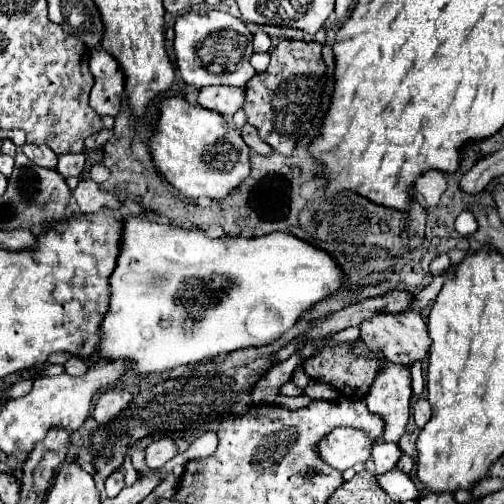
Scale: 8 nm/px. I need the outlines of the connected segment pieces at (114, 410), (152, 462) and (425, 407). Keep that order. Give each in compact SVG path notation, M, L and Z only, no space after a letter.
M113 387L107 389L105 393L101 393L101 397L95 403L93 409L93 419L97 423L107 423L111 421L119 411L123 411L131 401L131 393L123 387Z
M159 439L145 449L145 465L149 469L157 469L165 465L169 459L173 459L175 455L177 455L175 443L171 439Z
M425 397L417 399L417 401L413 403L413 419L415 419L417 427L423 429L425 423L429 421L429 417L431 417L431 405L429 405L429 401L427 401Z

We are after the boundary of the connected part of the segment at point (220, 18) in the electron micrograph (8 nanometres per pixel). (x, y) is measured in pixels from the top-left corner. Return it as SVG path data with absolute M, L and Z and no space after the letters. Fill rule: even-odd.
M209 11L207 15L187 13L177 17L175 23L175 65L187 85L231 85L243 87L257 71L251 67L249 57L253 55L253 35L237 17L223 11Z

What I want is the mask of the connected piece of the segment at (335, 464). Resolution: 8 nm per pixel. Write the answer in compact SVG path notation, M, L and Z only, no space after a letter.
M341 427L329 431L319 443L317 443L317 455L323 457L325 463L329 463L337 471L345 471L353 467L355 463L365 463L369 459L373 441L369 441L367 433Z

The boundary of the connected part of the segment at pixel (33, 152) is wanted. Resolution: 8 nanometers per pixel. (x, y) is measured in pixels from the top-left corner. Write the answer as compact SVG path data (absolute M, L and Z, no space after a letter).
M25 143L23 153L39 167L45 169L55 169L57 167L57 155L47 147L47 145L33 145L33 143Z

